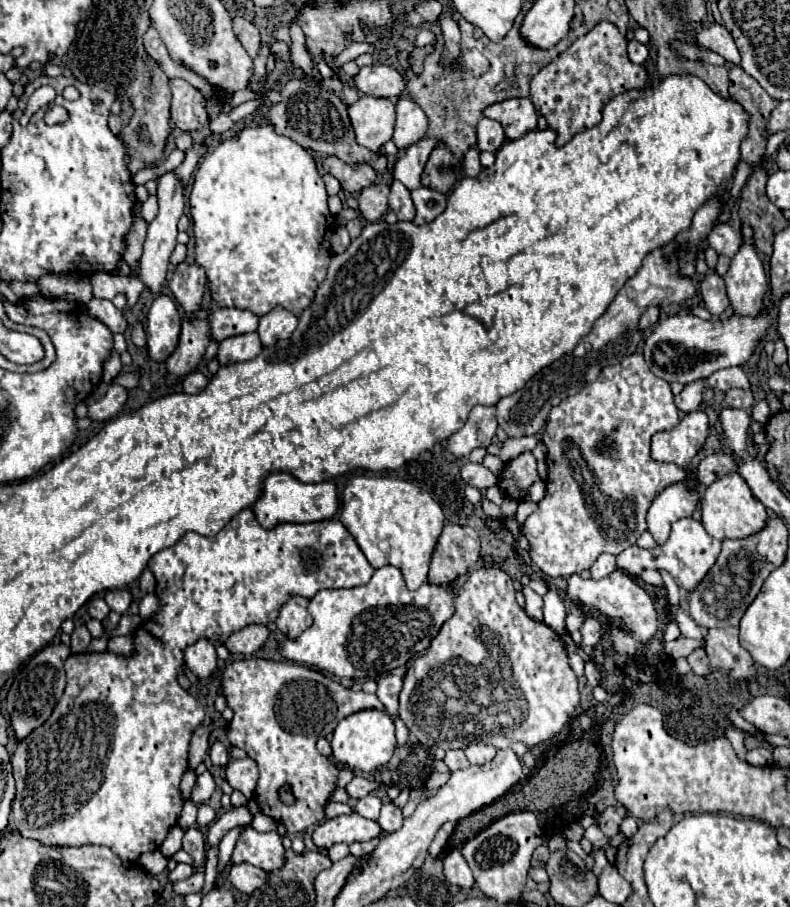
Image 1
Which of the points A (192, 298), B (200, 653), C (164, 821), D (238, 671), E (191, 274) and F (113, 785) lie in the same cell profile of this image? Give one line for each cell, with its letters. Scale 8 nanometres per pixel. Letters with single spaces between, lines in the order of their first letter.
A E
B
C F
D

